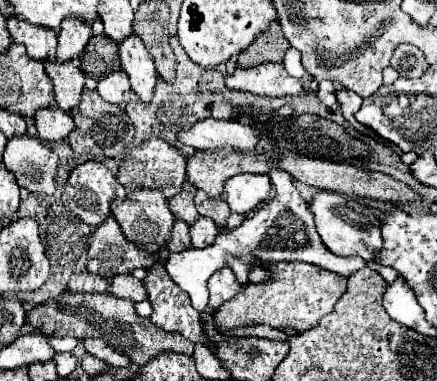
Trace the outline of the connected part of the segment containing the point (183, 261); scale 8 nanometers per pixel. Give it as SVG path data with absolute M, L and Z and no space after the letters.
M273 166L269 170L269 176L271 176L271 182L277 190L277 194L271 202L267 202L257 212L247 216L241 226L217 234L217 240L213 242L211 248L203 248L203 250L191 248L187 252L179 252L179 254L169 256L169 260L165 264L169 276L173 278L175 284L181 286L181 290L185 290L191 296L193 308L199 310L199 313L206 312L214 315L217 312L217 310L211 310L207 306L209 302L207 282L209 282L211 274L223 266L229 266L239 276L241 282L247 282L251 268L261 266L261 264L309 262L309 264L315 264L319 268L337 272L341 276L351 276L353 272L367 266L367 262L361 260L359 256L343 258L343 256L335 256L333 252L329 252L329 248L325 248L325 244L321 242L321 238L315 230L313 212L309 210L307 202L295 190L295 186L291 182L291 174L287 174L279 166Z

